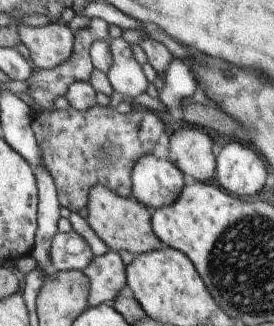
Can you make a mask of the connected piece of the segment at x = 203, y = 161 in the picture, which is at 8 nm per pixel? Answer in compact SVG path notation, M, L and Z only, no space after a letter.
M183 127L169 135L168 161L181 174L190 175L197 182L207 181L214 172L211 139L197 127Z

